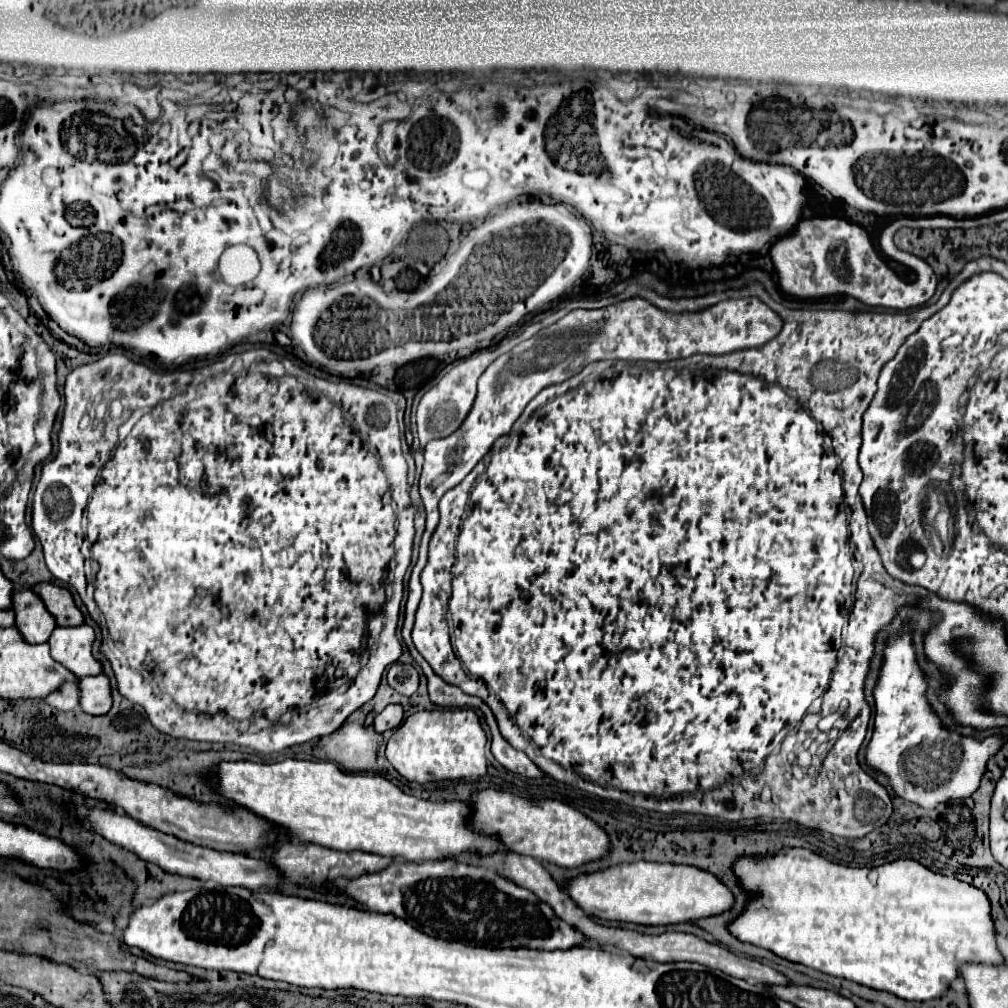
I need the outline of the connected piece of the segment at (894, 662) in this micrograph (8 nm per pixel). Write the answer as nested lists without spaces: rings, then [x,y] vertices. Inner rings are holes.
[[[902,631],[900,637],[892,637],[886,651],[884,651],[884,667],[880,673],[880,679],[874,687],[874,699],[876,699],[876,727],[872,735],[872,743],[866,753],[866,763],[890,777],[890,785],[894,791],[912,803],[918,803],[924,809],[934,809],[938,803],[944,803],[948,799],[966,799],[970,797],[984,775],[986,761],[1004,745],[1002,735],[976,739],[976,737],[958,737],[954,733],[948,733],[940,727],[940,721],[926,705],[926,679],[922,677],[916,659],[914,649],[910,643],[910,633]]]

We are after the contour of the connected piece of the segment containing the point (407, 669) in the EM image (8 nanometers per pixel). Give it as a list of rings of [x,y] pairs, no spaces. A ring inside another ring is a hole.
[[[396,663],[388,669],[388,685],[400,695],[410,697],[418,689],[418,671],[412,665]]]

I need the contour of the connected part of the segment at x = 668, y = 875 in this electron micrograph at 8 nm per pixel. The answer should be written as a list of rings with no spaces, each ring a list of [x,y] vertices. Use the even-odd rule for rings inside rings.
[[[636,861],[604,871],[580,875],[566,885],[570,897],[590,915],[640,925],[674,925],[728,913],[734,907],[734,893],[720,877],[692,867]]]

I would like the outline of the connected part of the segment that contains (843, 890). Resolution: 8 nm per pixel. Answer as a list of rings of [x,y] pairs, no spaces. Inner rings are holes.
[[[784,849],[780,851],[780,855],[766,855],[766,857],[756,857],[756,859],[740,859],[736,863],[736,877],[744,883],[746,891],[752,891],[758,895],[758,899],[754,903],[750,903],[746,907],[746,911],[730,925],[730,931],[734,937],[738,937],[740,941],[764,947],[774,951],[778,957],[794,961],[794,963],[802,963],[806,967],[818,969],[822,973],[828,973],[832,977],[844,977],[850,981],[856,981],[860,985],[872,987],[872,989],[880,989],[880,991],[890,991],[894,995],[898,995],[900,999],[912,999],[912,1001],[928,1001],[928,999],[940,999],[940,995],[944,995],[944,991],[948,991],[948,987],[952,985],[954,979],[960,977],[960,965],[962,963],[986,963],[986,965],[1004,965],[1004,957],[996,947],[996,929],[994,929],[994,919],[992,919],[992,907],[990,907],[990,899],[984,891],[962,883],[954,877],[946,877],[946,875],[938,875],[930,869],[926,869],[924,865],[920,865],[918,861],[910,861],[910,859],[900,859],[900,861],[892,861],[880,867],[868,867],[868,869],[856,869],[856,867],[846,867],[846,865],[838,865],[838,863],[830,863],[824,857],[808,851],[808,849]]]

